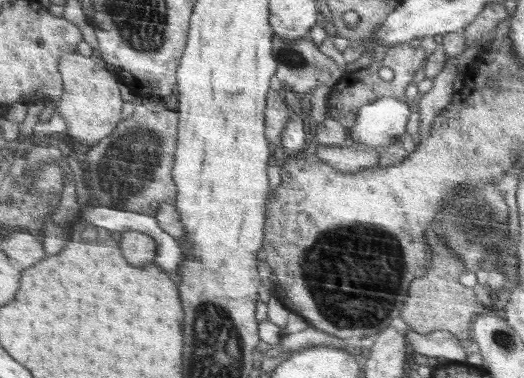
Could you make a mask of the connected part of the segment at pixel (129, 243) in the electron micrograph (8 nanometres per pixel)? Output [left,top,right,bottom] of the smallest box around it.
[119,230,157,266]

